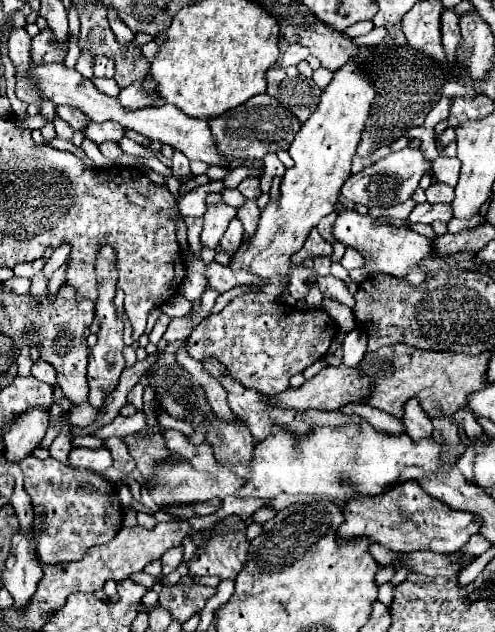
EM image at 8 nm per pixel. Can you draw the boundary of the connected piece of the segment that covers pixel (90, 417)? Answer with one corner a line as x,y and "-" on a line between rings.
83,403
79,407
73,407
71,425
75,425
75,427
89,427
89,425
93,425
97,421
97,415
99,415
99,409
95,409
89,403

